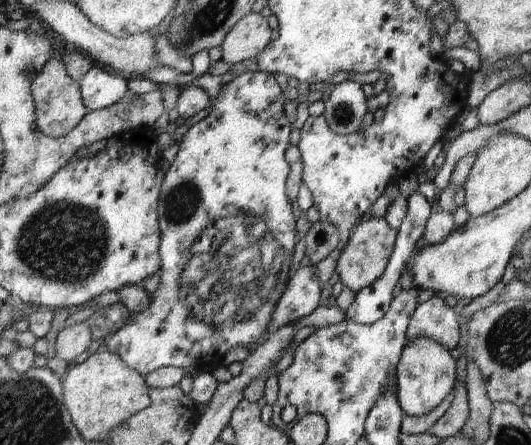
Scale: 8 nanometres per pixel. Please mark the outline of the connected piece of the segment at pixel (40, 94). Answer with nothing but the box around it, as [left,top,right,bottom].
[31,54,89,138]

